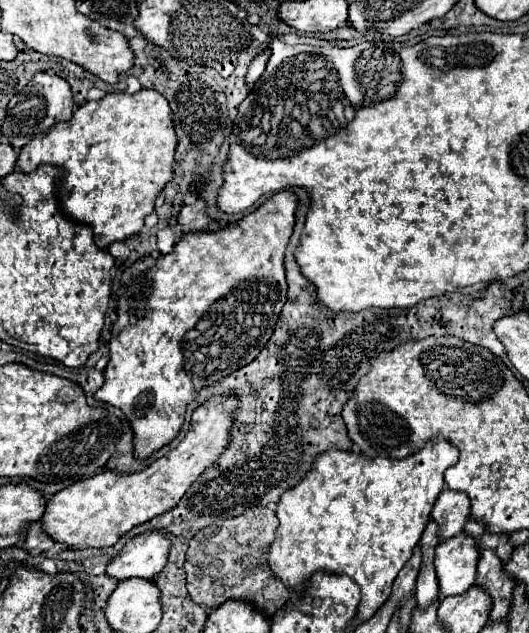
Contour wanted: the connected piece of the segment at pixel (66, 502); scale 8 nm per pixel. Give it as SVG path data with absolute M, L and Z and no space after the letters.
M215 398L209 400L207 404L199 406L193 412L191 418L191 428L187 432L187 436L179 442L177 448L169 450L165 456L161 456L159 460L155 460L149 468L145 468L143 472L135 472L135 474L115 474L111 470L105 472L97 472L91 478L79 480L71 486L67 486L65 490L57 492L55 496L51 496L51 500L47 502L47 508L43 512L41 518L41 526L43 532L55 540L65 544L69 550L83 550L83 548L107 548L117 544L117 540L129 532L133 526L139 526L171 508L175 508L175 504L179 504L179 500L183 498L185 490L197 480L197 476L209 468L215 462L215 456L219 456L219 452L223 452L223 448L227 448L227 440L229 440L229 428L231 428L231 416L235 412L235 398Z

